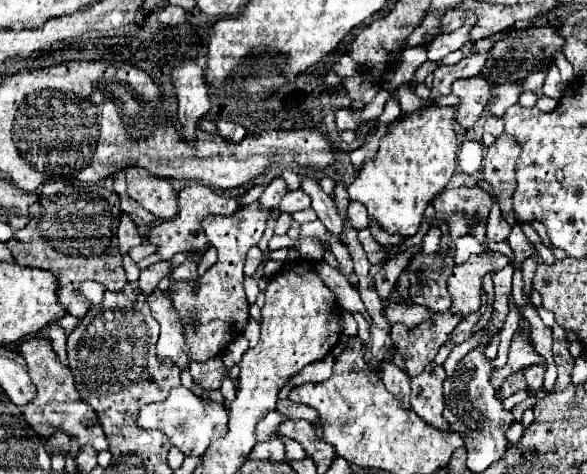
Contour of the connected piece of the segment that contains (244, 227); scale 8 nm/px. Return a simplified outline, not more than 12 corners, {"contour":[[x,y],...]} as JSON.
{"contour":[[270,209],[202,227],[218,263],[170,279],[190,361],[222,355],[248,323],[244,261]]}

